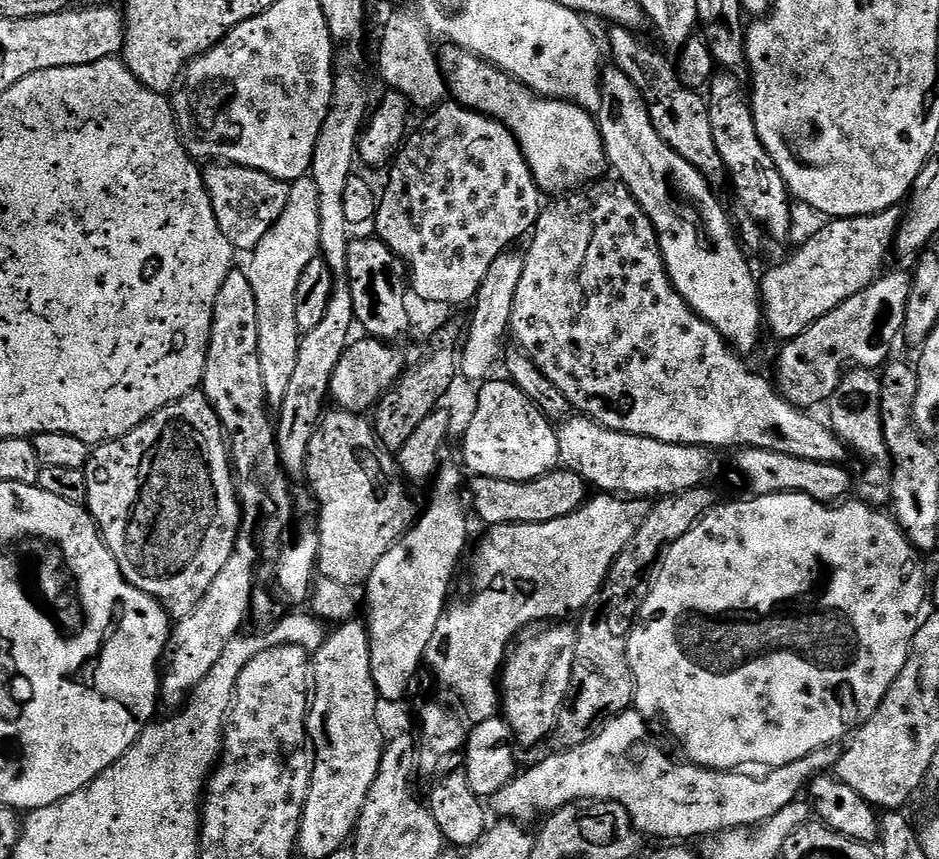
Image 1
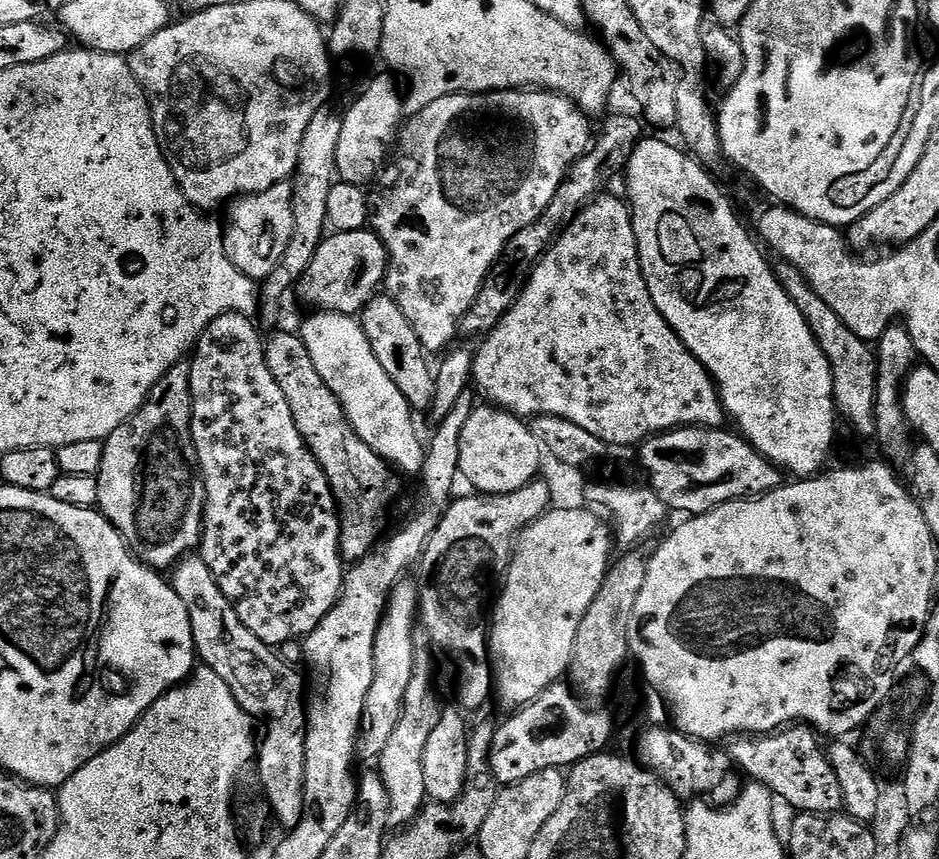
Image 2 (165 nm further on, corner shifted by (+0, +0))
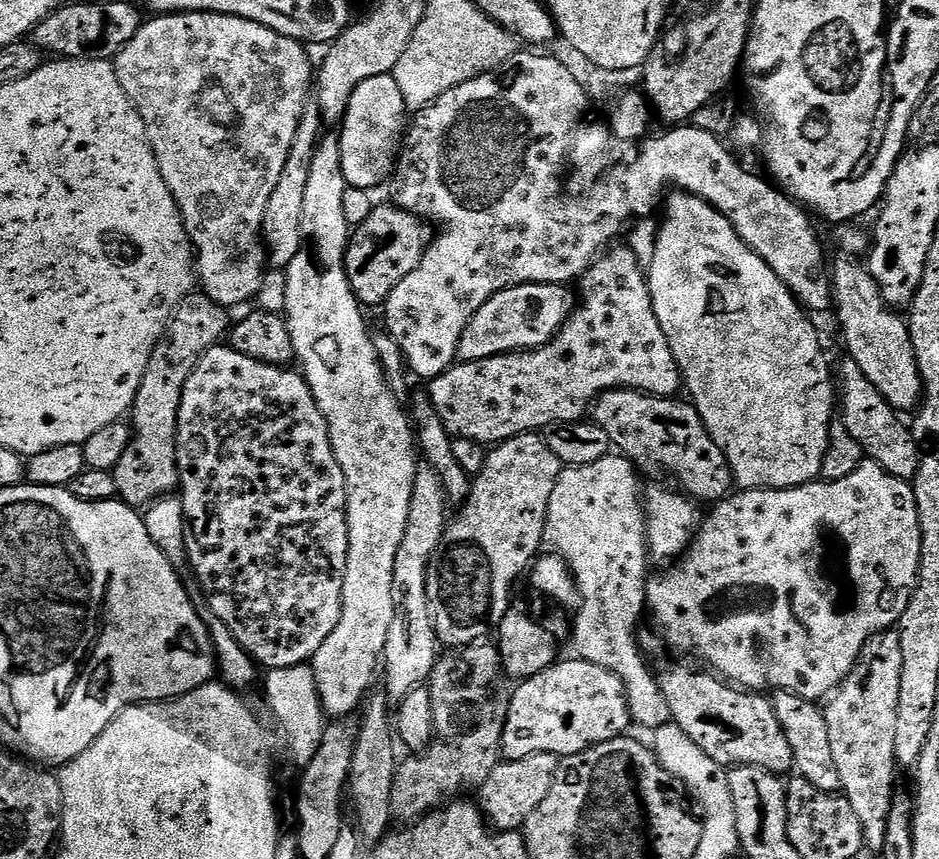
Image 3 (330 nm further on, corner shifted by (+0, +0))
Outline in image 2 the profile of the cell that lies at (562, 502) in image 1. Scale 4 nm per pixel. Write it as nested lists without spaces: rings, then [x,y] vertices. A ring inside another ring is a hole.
[[[295,331],[276,332],[272,337],[267,337],[264,357],[270,374],[274,374],[274,382],[278,382],[278,387],[286,397],[286,403],[290,406],[290,414],[294,414],[294,426],[298,426],[298,434],[302,434],[310,454],[314,454],[318,466],[322,466],[330,482],[330,490],[336,499],[336,507],[340,514],[340,557],[345,562],[357,562],[381,543],[380,535],[383,534],[384,523],[388,520],[388,507],[400,496],[399,478],[401,477],[393,471],[388,461],[374,454],[374,450],[370,450],[358,438],[358,434],[346,418],[342,402],[338,402],[330,386],[326,386],[318,370],[314,370],[314,358],[310,358],[310,350],[306,350],[304,339],[299,334]]]

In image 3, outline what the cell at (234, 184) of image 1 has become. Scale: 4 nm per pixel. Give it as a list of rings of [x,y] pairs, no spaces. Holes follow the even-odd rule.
[[[309,102],[304,106],[304,113],[298,126],[298,134],[294,138],[294,146],[290,150],[290,158],[286,158],[286,170],[282,170],[282,178],[278,178],[278,186],[274,186],[274,194],[270,194],[270,202],[264,215],[262,239],[267,259],[279,270],[287,269],[294,254],[300,249],[300,227],[302,226],[302,202],[306,195],[306,181],[310,179],[310,162],[316,153],[318,137],[322,132],[320,105]]]

